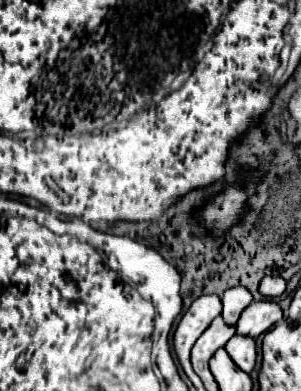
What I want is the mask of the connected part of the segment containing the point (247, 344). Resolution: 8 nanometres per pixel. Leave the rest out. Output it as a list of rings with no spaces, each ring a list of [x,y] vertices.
[[[231,336],[231,340],[225,344],[227,354],[231,356],[231,360],[243,370],[243,372],[251,372],[255,366],[255,358],[257,358],[257,348],[255,348],[255,340],[251,336]]]

